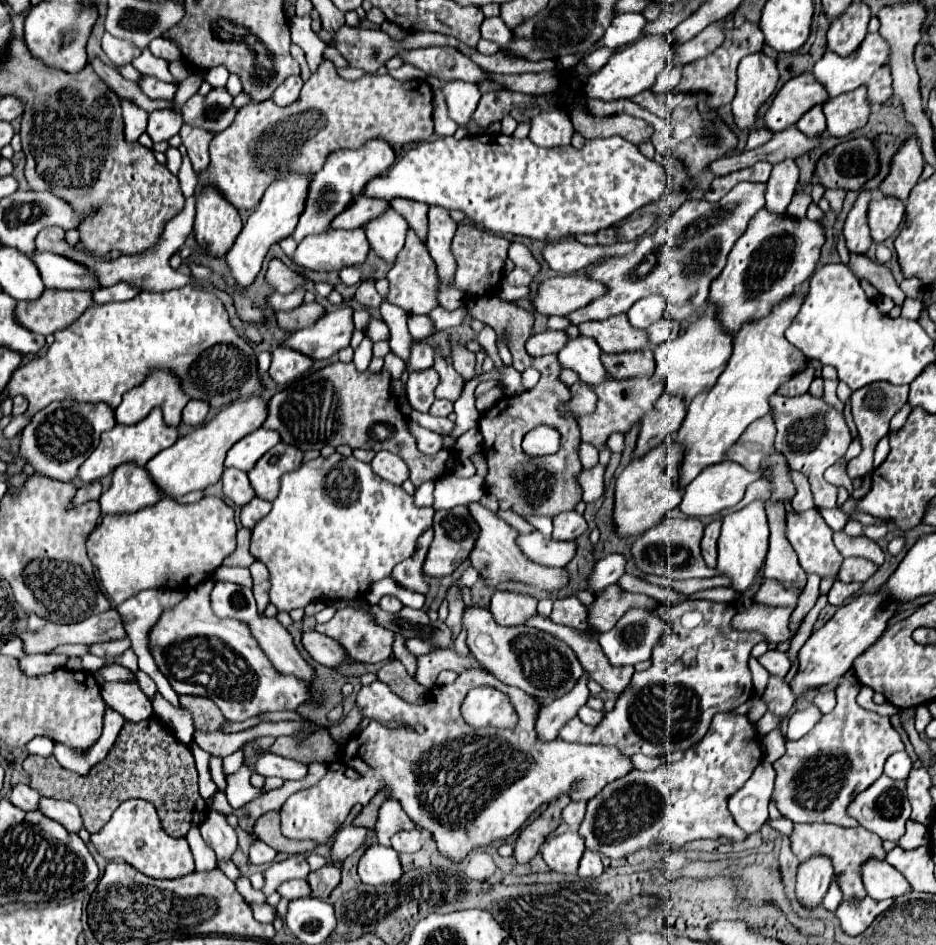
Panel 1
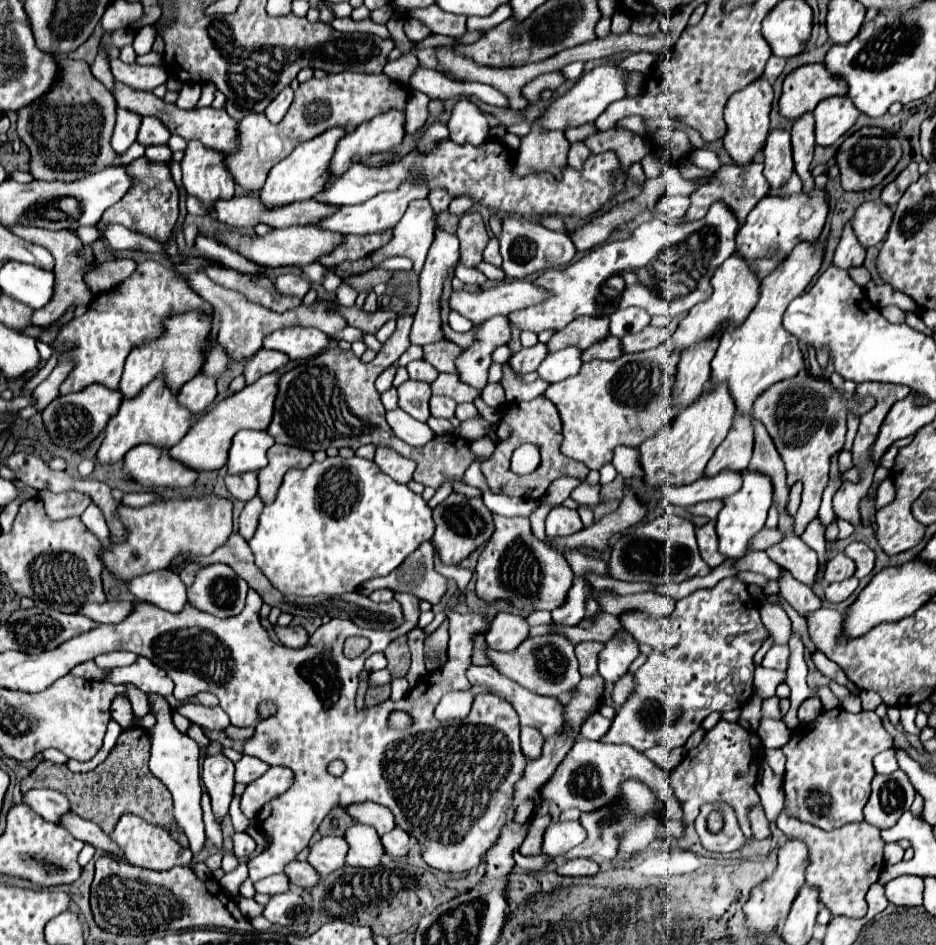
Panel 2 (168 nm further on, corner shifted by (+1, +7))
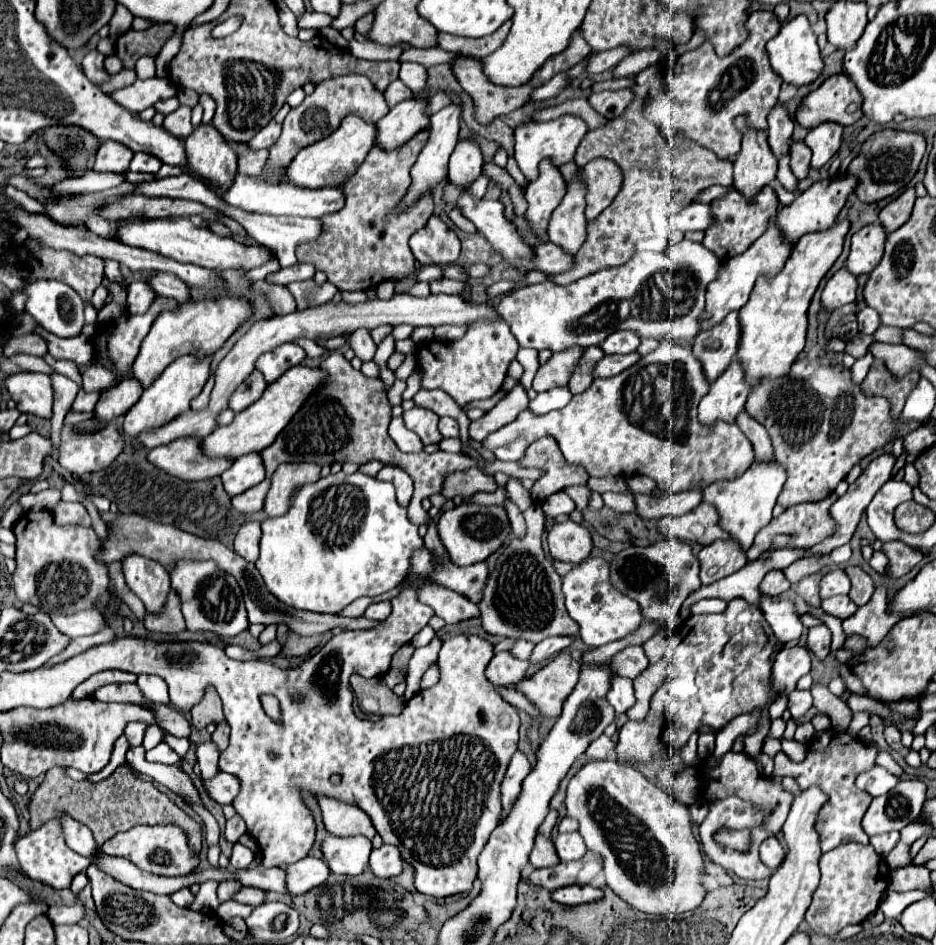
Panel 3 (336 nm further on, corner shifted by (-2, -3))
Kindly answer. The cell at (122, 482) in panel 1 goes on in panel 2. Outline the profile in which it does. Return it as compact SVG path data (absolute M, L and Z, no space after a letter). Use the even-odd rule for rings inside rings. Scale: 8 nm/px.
M135 446L125 456L125 474L129 474L135 482L145 486L163 486L163 488L179 488L191 486L199 472L193 468L185 468L179 460L171 458L169 448L161 450L161 446Z

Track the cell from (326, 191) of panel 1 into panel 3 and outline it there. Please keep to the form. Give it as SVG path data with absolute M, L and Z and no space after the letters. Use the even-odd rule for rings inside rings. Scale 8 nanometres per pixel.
M412 98L394 106L378 124L374 146L382 150L396 150L406 144L414 134L428 128L430 120L424 114L424 100Z

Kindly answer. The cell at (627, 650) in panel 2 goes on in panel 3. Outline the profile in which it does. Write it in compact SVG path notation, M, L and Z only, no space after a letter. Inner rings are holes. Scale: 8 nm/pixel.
M614 674L612 680L610 680L610 692L606 694L606 700L608 704L620 714L620 712L626 712L632 704L634 704L634 688L632 688L632 680L620 676L620 674Z

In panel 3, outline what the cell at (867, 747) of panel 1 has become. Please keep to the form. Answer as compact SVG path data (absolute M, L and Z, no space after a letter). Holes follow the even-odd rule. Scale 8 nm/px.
M828 728L818 738L814 738L806 750L806 758L800 762L794 762L784 752L778 752L774 756L774 776L790 776L798 782L802 790L810 786L818 786L828 796L816 820L816 832L820 836L822 852L828 852L842 842L868 844L868 836L862 830L860 822L864 812L868 810L868 804L872 802L872 796L856 788L856 776L866 772L868 768L874 768L876 756L878 756L878 746L864 744L856 736L848 732L836 732L834 728Z

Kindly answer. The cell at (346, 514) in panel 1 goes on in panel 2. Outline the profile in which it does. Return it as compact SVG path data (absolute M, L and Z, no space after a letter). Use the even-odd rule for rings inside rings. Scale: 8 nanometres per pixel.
M335 456L321 464L313 462L305 470L289 470L285 474L277 500L263 508L257 532L249 540L249 548L255 556L255 564L283 594L345 594L355 592L357 586L369 578L387 576L415 552L421 542L431 540L433 530L431 510L419 494L383 474L375 462L359 456L349 460Z

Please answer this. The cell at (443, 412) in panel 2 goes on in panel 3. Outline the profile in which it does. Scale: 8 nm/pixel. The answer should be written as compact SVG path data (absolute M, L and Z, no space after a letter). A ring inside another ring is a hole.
M442 416L440 418L440 432L444 438L456 438L458 436L458 422L450 416Z

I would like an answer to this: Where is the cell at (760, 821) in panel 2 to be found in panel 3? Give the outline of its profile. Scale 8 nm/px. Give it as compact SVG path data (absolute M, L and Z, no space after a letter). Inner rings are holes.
M770 836L770 838L766 838L762 842L762 846L760 846L760 858L762 858L762 862L770 870L778 868L778 864L784 860L784 850L782 850L780 842L776 840L776 836Z

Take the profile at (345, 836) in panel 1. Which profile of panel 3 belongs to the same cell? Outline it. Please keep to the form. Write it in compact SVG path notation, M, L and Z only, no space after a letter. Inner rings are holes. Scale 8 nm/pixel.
M306 856L286 868L288 872L288 890L292 896L304 894L320 884L326 882L330 876L330 866L326 864L324 858L314 858Z

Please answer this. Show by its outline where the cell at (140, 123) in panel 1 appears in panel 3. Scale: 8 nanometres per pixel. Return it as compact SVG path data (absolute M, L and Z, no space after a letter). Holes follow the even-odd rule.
M108 140L100 146L100 150L96 154L94 170L100 170L100 172L126 172L132 156L134 156L134 152L128 146L124 146L122 142L116 142L116 140Z

